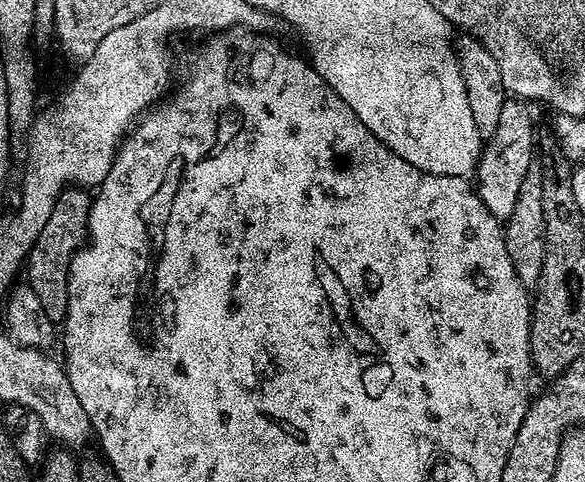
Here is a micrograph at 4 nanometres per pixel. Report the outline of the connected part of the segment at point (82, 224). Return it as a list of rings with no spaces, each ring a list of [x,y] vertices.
[[[68,188],[63,194],[50,203],[51,211],[47,214],[47,223],[39,226],[39,235],[33,248],[27,253],[25,263],[26,281],[37,292],[37,300],[41,300],[43,311],[52,323],[59,324],[67,313],[67,269],[75,251],[85,241],[85,231],[92,195],[83,188]]]

